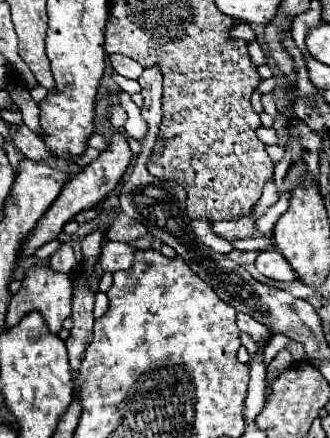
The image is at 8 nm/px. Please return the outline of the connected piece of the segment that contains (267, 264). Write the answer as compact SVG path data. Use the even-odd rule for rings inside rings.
M278 249L262 251L256 259L256 269L262 275L266 275L270 279L276 279L276 281L294 281L296 279L290 263L282 257L282 253Z

